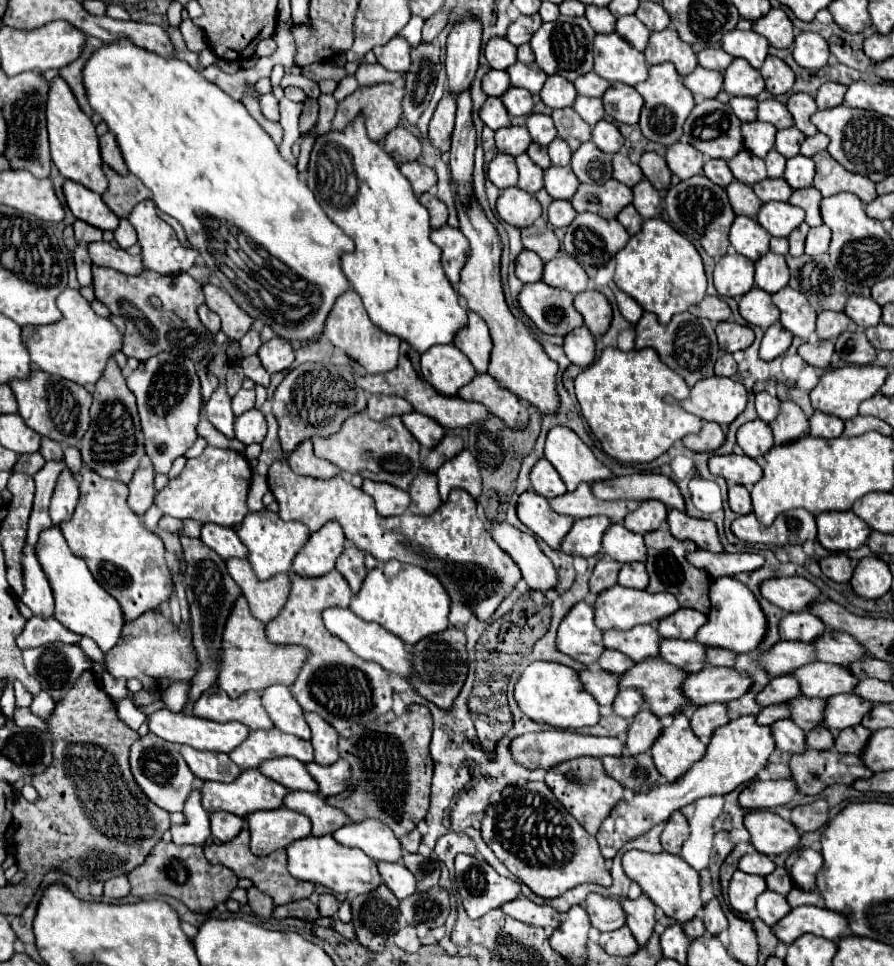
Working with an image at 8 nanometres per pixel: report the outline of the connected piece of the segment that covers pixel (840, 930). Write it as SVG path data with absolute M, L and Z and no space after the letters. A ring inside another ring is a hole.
M802 905L790 911L780 923L774 927L774 933L780 941L790 945L804 933L812 933L824 939L840 939L850 931L846 915L838 911L830 911L826 907Z

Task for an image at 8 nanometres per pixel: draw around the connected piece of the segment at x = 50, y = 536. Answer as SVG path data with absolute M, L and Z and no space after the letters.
M50 525L50 527L42 529L40 539L36 543L36 559L42 565L42 571L46 573L48 581L50 581L50 587L52 587L52 593L54 593L54 599L56 599L54 617L66 629L70 629L78 635L92 637L98 643L98 647L104 653L108 653L118 643L120 631L124 627L120 605L116 603L116 599L110 593L106 593L96 583L96 579L88 571L84 559L76 557L70 551L70 547L68 547L68 543L66 543L58 525Z

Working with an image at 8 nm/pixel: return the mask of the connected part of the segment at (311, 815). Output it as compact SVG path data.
M288 791L284 797L284 807L306 815L312 821L312 835L328 835L348 823L344 811L330 807L324 797L310 791Z

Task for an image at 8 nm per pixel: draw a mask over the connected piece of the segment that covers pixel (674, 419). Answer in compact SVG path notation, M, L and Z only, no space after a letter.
M612 347L604 349L600 359L574 379L574 393L582 415L602 449L620 463L654 461L666 453L674 441L702 429L702 419L688 413L678 403L664 401L666 395L684 399L690 389L684 379L666 367L652 349L634 349L628 353Z

